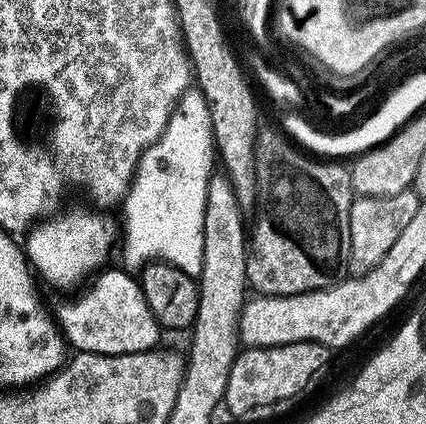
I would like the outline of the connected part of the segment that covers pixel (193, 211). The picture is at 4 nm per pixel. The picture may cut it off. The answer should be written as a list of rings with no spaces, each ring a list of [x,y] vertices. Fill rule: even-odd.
[[[189,89],[184,92],[183,97],[176,103],[176,107],[172,111],[170,121],[166,125],[166,129],[160,134],[160,139],[156,143],[152,143],[144,150],[144,154],[140,156],[140,163],[136,166],[136,176],[132,179],[132,186],[128,189],[128,194],[123,200],[124,207],[124,227],[122,223],[122,247],[124,243],[124,263],[123,266],[128,269],[140,269],[145,264],[153,261],[168,263],[170,266],[176,266],[178,269],[185,271],[186,274],[196,277],[199,276],[202,269],[203,257],[203,211],[207,203],[207,185],[210,176],[208,169],[208,147],[210,151],[210,140],[212,139],[212,122],[208,116],[208,103],[204,100],[204,94],[198,89]]]

